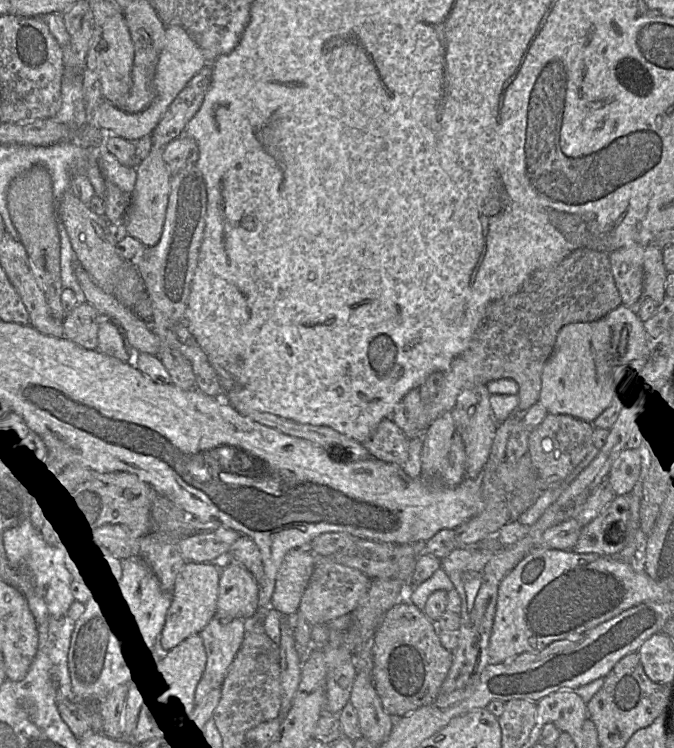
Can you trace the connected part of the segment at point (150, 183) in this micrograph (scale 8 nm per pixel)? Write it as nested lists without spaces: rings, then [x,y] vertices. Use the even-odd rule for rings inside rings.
[[[151,144],[149,154],[137,166],[136,184],[125,218],[127,235],[138,239],[145,247],[151,247],[158,243],[165,221],[170,193],[170,172],[163,159],[163,151],[164,147],[155,147]]]

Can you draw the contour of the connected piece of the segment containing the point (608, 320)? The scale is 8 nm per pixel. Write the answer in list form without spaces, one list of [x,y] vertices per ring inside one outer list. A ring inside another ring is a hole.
[[[622,303],[596,321],[566,325],[559,331],[553,351],[545,363],[539,402],[548,414],[565,414],[592,423],[623,396],[623,385],[628,373],[648,358],[649,342],[644,322],[636,312]]]

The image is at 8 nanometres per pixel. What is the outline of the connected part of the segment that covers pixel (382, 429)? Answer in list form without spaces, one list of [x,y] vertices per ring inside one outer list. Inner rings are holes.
[[[388,417],[378,424],[362,446],[372,458],[402,466],[408,457],[409,439]]]

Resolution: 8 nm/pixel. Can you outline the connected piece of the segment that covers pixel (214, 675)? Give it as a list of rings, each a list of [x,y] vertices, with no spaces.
[[[215,614],[200,632],[207,662],[196,690],[196,706],[213,689],[222,687],[229,667],[242,646],[247,628],[248,622],[244,619],[222,622]]]

